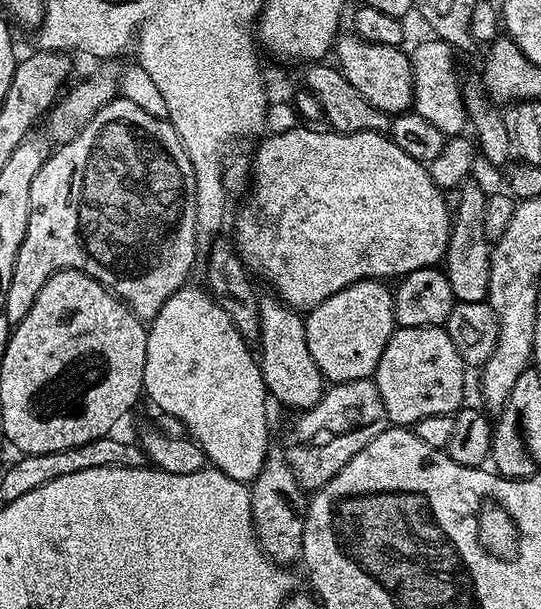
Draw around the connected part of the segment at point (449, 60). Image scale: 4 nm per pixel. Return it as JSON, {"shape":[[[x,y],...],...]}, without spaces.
{"shape":[[[439,39],[424,41],[416,50],[411,50],[412,74],[414,75],[414,111],[422,115],[438,131],[445,135],[460,135],[469,124],[468,112],[464,110],[462,77],[456,74],[456,57],[452,46]]]}

